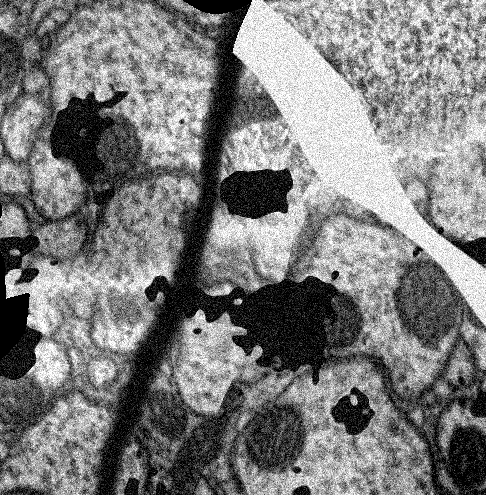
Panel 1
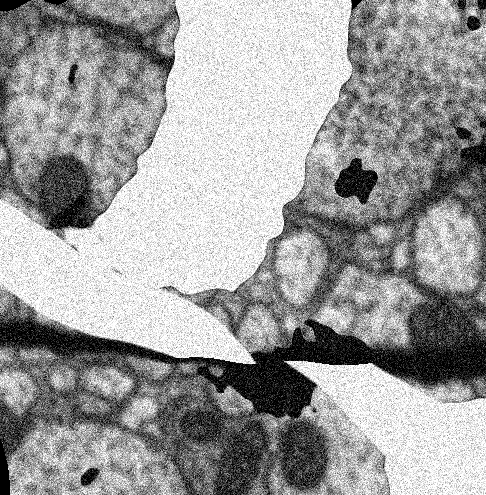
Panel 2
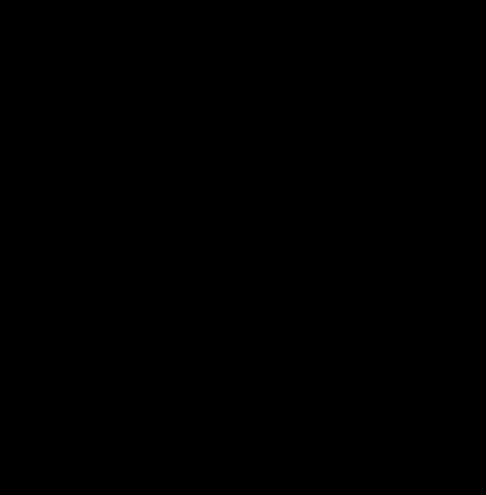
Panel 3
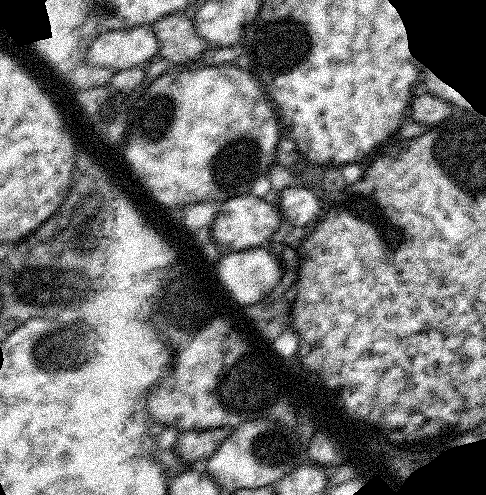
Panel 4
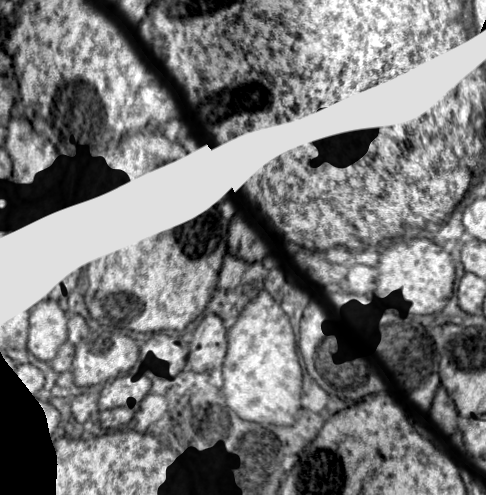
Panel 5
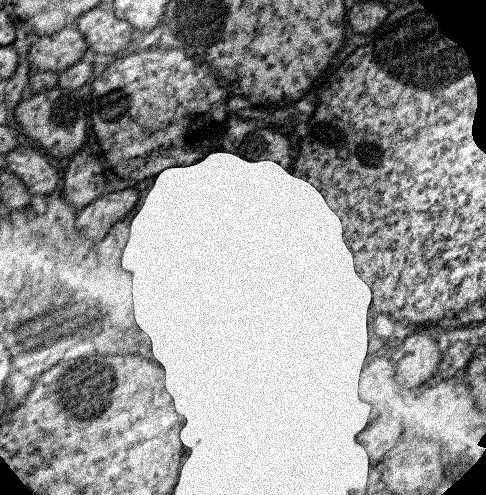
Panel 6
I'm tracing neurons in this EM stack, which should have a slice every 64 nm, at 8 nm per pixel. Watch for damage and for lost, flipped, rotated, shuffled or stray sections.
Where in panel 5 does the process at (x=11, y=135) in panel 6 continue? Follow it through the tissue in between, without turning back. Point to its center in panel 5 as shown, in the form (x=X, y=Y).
(x=85, y=406)

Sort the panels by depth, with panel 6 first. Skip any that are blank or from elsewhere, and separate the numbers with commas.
6, 1, 5, 4, 2

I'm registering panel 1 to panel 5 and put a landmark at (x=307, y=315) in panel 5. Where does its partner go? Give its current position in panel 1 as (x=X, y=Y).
(x=295, y=273)

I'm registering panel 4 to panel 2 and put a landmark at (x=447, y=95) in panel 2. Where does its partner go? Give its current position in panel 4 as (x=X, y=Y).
(x=429, y=372)

